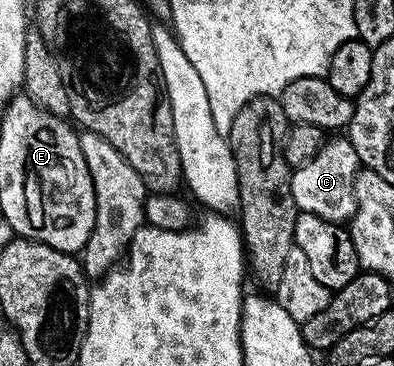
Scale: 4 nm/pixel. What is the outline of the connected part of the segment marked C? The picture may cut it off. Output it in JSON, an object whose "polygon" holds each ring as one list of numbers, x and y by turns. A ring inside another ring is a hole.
{"polygon":[[347,137,326,138,319,153,291,174,291,197,295,197,298,212,315,213,315,217,323,217,332,223,348,224,357,208,353,186,360,167,361,159,355,153,355,145,351,145]]}

